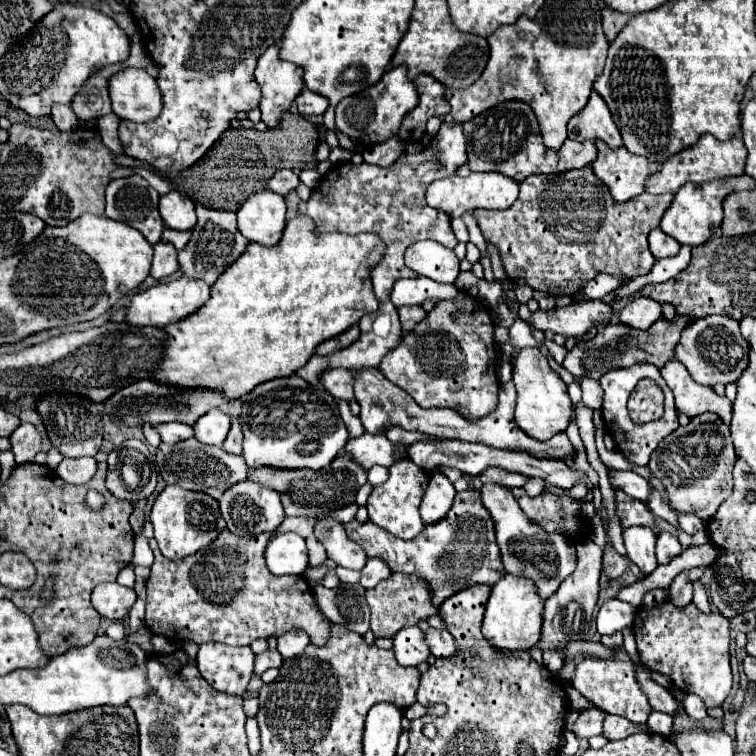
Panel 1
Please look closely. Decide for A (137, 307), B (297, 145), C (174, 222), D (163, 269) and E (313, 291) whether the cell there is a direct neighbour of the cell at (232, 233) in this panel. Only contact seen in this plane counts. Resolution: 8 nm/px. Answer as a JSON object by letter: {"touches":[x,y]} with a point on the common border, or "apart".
{"A":{"touches":[197,278]},"B":{"touches":[215,208]},"C":{"touches":[196,217]},"D":{"touches":[177,259]},"E":{"touches":[232,264]}}

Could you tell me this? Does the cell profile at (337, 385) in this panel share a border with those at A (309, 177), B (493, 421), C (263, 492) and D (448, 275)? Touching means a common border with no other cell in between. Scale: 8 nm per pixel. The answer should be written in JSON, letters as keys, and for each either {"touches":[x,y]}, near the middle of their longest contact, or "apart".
{"A":"apart","B":{"touches":[353,387]},"C":"apart","D":"apart"}

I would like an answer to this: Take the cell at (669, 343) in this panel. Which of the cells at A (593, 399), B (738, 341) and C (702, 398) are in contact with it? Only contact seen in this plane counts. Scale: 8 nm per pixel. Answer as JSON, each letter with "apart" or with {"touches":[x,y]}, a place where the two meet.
{"A":{"touches":[589,378]},"B":{"touches":[680,338]},"C":{"touches":[667,363]}}

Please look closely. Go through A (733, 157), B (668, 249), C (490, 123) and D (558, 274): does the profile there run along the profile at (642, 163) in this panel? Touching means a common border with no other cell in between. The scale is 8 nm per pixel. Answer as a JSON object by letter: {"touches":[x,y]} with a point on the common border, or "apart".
{"A":{"touches":[649,175]},"B":"apart","C":{"touches":[597,153]},"D":{"touches":[608,188]}}

